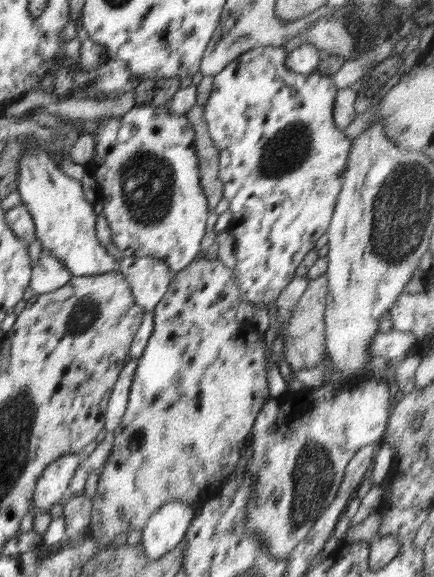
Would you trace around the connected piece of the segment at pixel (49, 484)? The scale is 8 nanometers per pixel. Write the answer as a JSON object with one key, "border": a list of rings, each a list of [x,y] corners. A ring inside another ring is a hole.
{"border":[[[69,453],[45,467],[34,488],[33,511],[49,513],[55,503],[59,504],[81,460],[81,454]]]}

